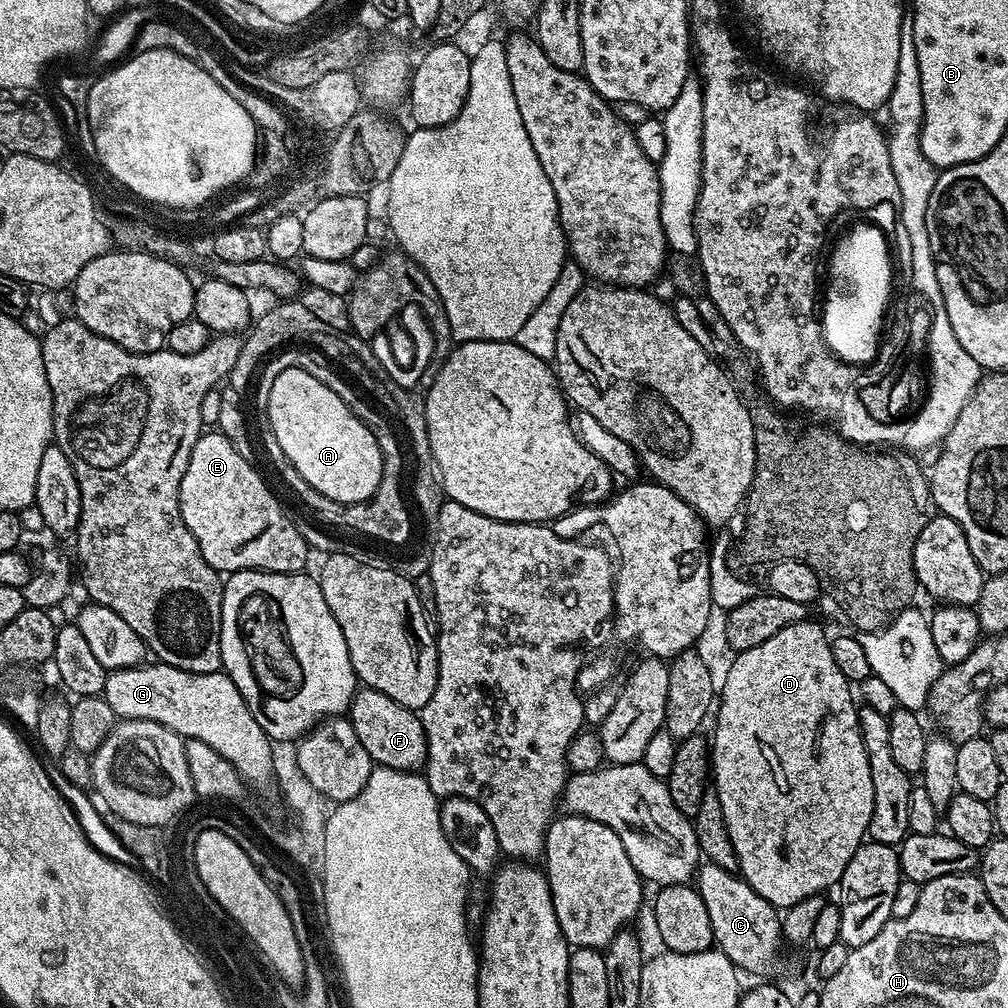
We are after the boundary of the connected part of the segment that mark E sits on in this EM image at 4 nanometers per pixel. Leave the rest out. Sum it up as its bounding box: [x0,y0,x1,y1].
[180,430,310,574]

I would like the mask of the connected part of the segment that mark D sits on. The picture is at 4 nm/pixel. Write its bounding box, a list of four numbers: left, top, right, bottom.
[710,619,874,910]

